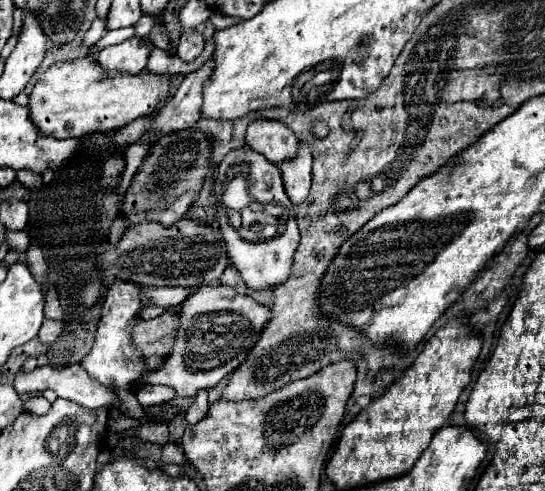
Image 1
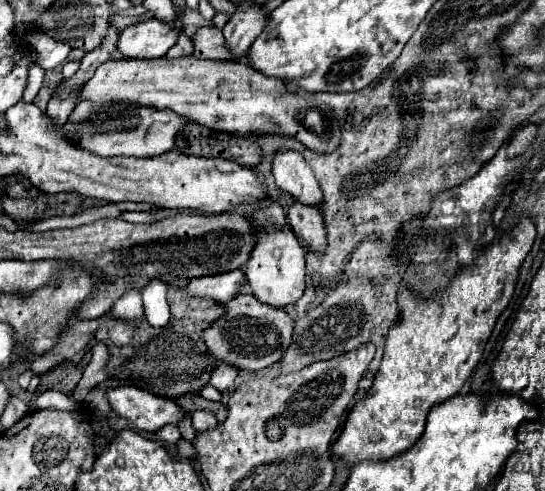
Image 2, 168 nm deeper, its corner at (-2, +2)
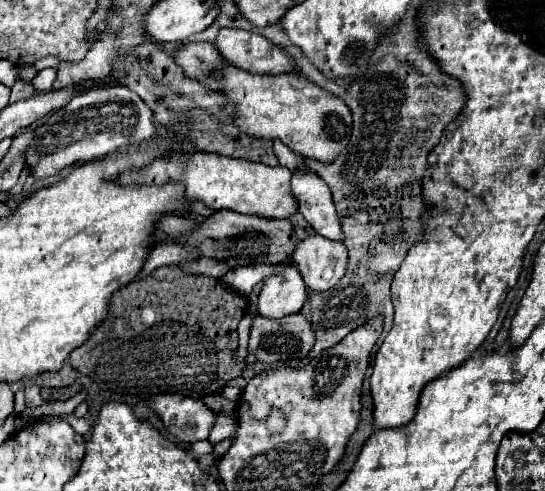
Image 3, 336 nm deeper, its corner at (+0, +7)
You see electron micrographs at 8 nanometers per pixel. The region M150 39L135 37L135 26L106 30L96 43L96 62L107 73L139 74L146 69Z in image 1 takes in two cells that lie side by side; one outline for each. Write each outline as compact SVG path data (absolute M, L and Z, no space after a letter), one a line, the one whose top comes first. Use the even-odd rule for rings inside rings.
M128 26L117 30L106 30L103 37L96 43L97 50L103 49L106 46L120 44L125 40L135 37L135 26Z
M133 37L100 49L96 54L96 62L107 73L136 75L146 69L150 45L148 38Z

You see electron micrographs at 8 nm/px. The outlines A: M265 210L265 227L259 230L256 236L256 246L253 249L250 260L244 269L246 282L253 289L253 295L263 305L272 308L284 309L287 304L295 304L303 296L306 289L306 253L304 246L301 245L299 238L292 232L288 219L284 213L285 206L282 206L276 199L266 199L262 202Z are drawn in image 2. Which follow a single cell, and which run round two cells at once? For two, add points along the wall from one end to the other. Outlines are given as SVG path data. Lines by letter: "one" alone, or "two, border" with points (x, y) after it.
A: one

